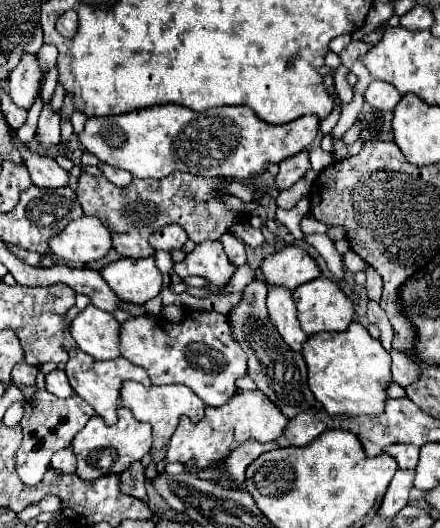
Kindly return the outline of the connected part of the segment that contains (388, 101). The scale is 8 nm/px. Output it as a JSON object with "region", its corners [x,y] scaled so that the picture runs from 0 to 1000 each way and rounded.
{"region":[[[843,153],[830,176],[830,191],[861,210],[898,210],[902,195],[911,191],[911,176],[870,153]]]}

